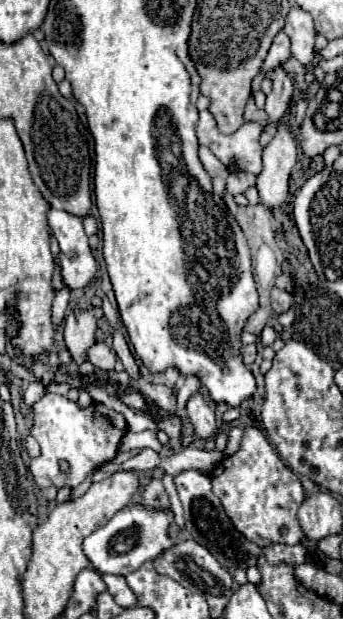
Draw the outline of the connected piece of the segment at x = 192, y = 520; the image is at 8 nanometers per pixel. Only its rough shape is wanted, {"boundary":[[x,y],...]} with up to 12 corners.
{"boundary":[[195,469],[175,477],[185,529],[227,569],[257,565],[247,541]]}

